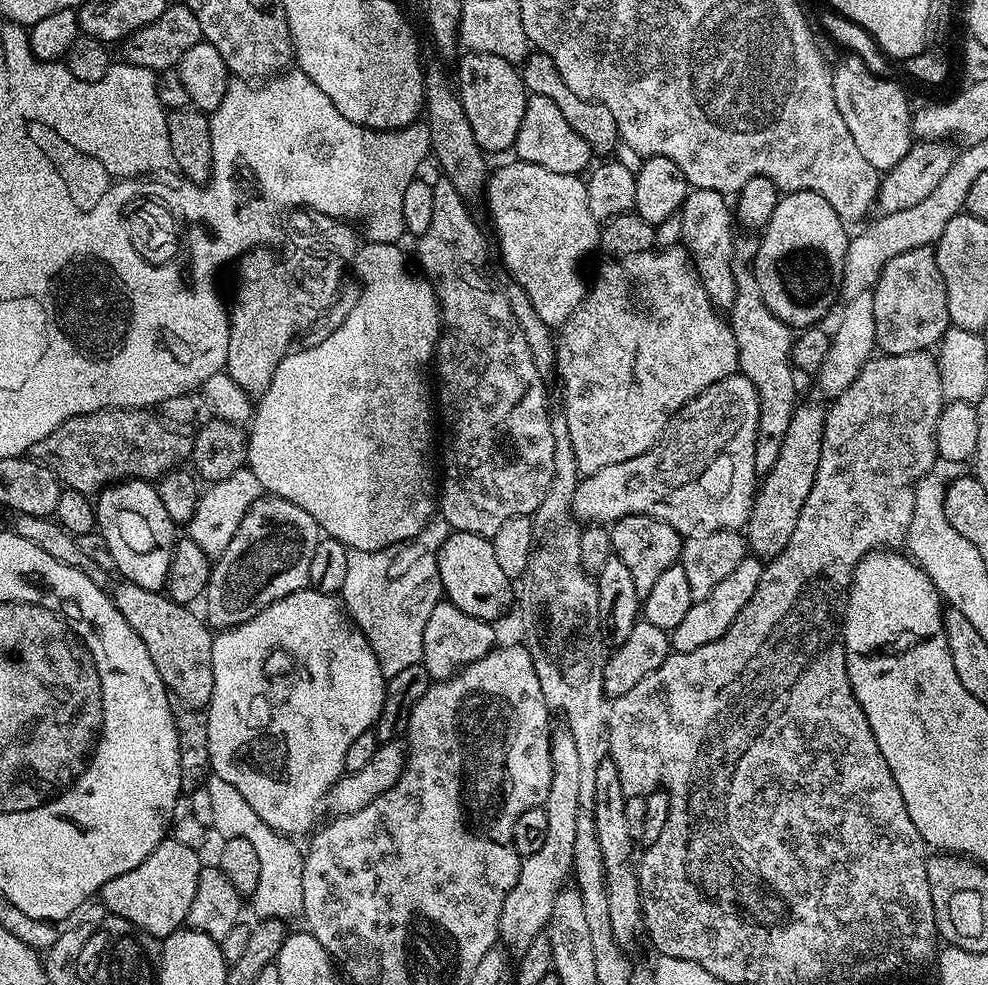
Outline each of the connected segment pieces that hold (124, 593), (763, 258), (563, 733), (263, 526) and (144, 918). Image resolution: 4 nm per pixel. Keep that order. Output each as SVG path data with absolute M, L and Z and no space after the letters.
M120 582L116 589L111 589L110 595L118 614L122 614L122 618L126 618L126 622L130 622L134 634L138 634L138 638L142 638L142 643L146 646L146 651L149 652L150 659L154 662L154 670L158 670L158 674L169 693L175 699L182 701L185 708L207 709L214 692L213 633L210 631L209 625L201 617L200 621L192 613L191 607L174 602L166 594L154 590L142 590L142 586L137 584Z
M794 192L781 195L778 206L774 206L774 214L770 214L770 222L762 229L759 237L760 246L752 269L758 278L758 286L762 289L762 298L766 306L782 322L789 326L816 326L823 316L832 308L834 302L840 300L840 277L844 275L846 250L850 239L847 227L842 226L838 214L833 212L830 202L815 192Z
M556 726L552 730L550 742L550 794L546 794L543 807L546 810L547 833L544 845L535 854L523 857L520 862L520 873L502 902L498 918L498 940L509 953L524 952L534 942L536 936L547 929L548 919L554 910L554 898L566 887L573 871L574 838L578 838L578 789L582 774L578 759L578 749L574 743L574 734L567 726Z
M271 494L261 495L242 518L234 538L230 538L230 546L213 563L212 577L202 597L202 605L208 611L207 623L216 630L233 628L305 587L310 558L314 558L314 546L321 539L318 522L302 506Z
M166 838L146 859L138 862L134 870L126 870L126 874L110 878L110 882L100 888L99 903L111 915L126 918L126 922L157 938L178 932L188 919L190 902L194 902L194 894L198 890L198 874L202 867L200 854L197 849L174 838Z

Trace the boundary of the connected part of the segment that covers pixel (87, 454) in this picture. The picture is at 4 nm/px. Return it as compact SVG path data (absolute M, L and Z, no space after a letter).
M103 408L101 412L91 412L70 418L46 441L47 459L64 488L73 488L79 492L99 494L110 484L121 480L159 481L173 468L181 467L192 455L192 436L187 432L169 428L155 411L143 408Z

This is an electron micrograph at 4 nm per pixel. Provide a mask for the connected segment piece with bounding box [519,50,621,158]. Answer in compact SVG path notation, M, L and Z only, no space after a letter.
M535 50L529 51L524 63L519 65L519 70L520 76L524 79L524 86L529 93L542 98L550 98L550 102L554 102L554 106L558 106L562 118L566 118L566 123L578 134L582 134L582 138L586 138L586 142L592 147L593 153L597 157L604 158L615 153L612 151L615 150L616 144L618 148L621 138L618 122L614 122L614 114L610 114L610 110L606 110L606 106L602 106L598 102L578 98L578 94L574 94L574 90L570 90L570 86L566 86L566 82L562 82L562 78L558 74L558 66L554 66L554 58L550 58L550 54Z

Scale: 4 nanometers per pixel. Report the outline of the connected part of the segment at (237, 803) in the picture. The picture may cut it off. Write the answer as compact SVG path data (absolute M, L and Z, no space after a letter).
M209 775L206 787L210 794L210 807L214 813L214 818L210 825L220 838L237 836L246 838L254 846L254 851L258 853L258 886L252 892L250 903L252 912L261 921L278 920L286 921L291 916L299 917L304 911L302 902L302 866L304 865L304 852L295 839L283 836L281 832L276 832L262 818L258 818L250 802L238 794L235 786L230 786L230 782L225 782L223 778L216 775Z

